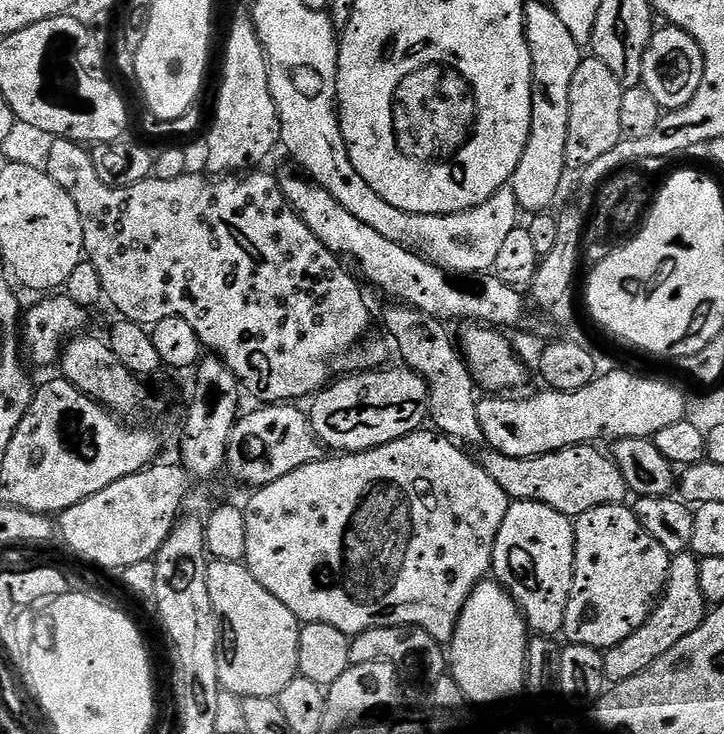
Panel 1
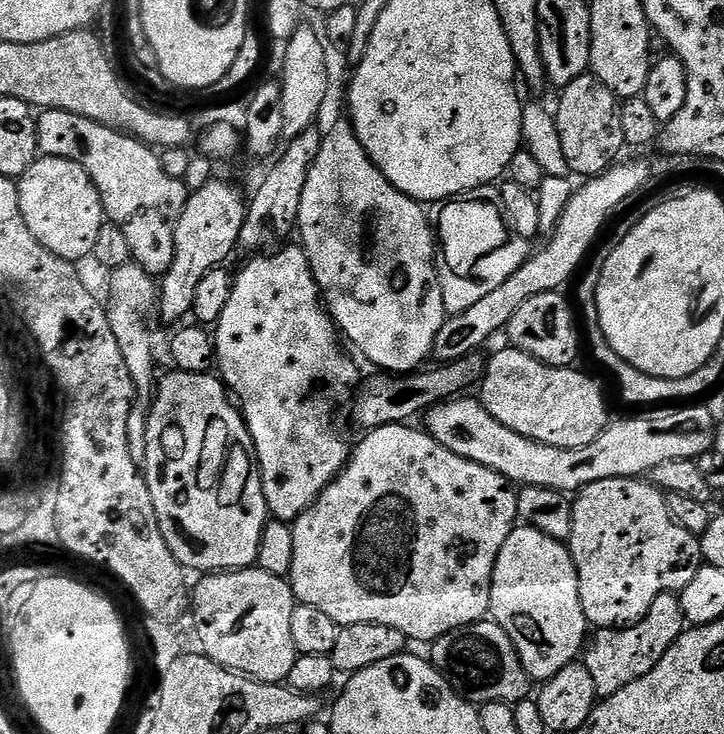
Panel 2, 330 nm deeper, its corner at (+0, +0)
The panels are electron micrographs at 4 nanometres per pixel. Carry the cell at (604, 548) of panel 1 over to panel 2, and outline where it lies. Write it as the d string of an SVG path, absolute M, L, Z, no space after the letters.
M606 478L580 489L572 500L572 533L566 543L578 574L582 610L596 630L631 628L654 606L654 598L667 592L680 593L698 574L702 563L700 537L674 522L667 495L644 478Z

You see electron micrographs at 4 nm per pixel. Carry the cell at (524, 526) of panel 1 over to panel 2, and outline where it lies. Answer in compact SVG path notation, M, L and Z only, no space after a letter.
M527 526L513 528L498 554L488 610L491 619L514 642L518 658L532 682L554 678L558 670L573 663L581 655L590 632L578 594L578 574L567 543Z

